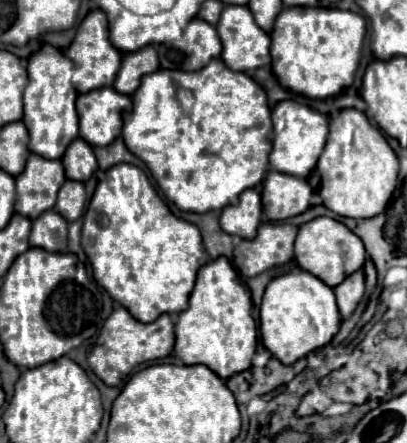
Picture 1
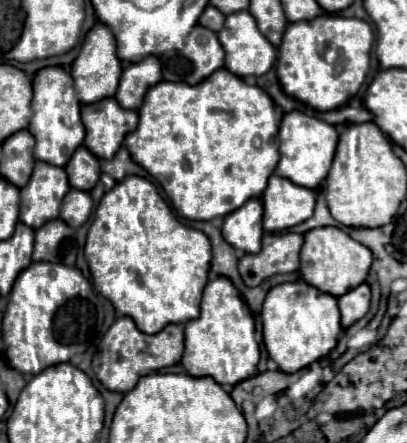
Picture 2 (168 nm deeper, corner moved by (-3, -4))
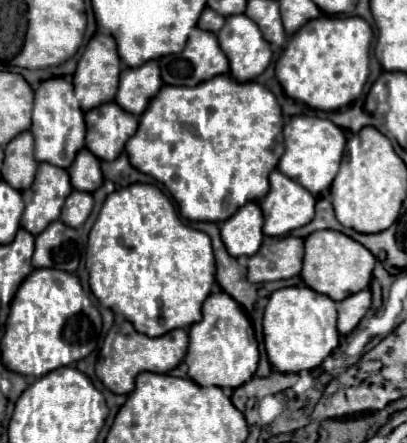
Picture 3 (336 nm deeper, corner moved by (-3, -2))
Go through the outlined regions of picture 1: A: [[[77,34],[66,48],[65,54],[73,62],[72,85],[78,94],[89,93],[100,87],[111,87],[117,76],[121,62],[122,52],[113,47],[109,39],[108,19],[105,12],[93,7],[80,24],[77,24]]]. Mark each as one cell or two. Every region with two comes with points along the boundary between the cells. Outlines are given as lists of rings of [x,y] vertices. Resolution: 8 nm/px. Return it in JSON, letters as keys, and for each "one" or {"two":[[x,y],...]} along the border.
{"A":"one"}

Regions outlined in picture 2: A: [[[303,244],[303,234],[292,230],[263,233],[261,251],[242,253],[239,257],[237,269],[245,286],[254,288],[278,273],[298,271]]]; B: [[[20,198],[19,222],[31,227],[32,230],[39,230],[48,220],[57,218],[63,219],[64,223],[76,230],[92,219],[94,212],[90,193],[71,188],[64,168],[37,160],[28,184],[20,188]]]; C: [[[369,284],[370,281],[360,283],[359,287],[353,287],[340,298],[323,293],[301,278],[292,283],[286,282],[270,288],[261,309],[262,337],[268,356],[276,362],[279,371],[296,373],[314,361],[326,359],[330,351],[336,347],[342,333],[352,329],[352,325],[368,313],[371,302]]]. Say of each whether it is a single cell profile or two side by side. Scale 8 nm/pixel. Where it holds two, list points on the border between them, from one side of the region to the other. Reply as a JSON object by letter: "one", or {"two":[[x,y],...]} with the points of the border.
{"A":"one","B":{"two":[[71,188],[61,198],[58,211],[59,217]]},"C":{"two":[[337,298],[336,306],[340,313],[340,324],[344,331]]}}

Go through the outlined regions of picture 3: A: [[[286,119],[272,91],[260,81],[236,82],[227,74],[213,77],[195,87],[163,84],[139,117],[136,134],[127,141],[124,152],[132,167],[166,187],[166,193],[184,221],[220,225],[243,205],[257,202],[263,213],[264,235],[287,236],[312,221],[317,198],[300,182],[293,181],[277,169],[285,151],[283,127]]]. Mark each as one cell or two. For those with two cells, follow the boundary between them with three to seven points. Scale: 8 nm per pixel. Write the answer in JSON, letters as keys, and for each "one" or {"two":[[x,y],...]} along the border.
{"A":{"two":[[276,168],[267,177],[267,193],[257,202]]}}

